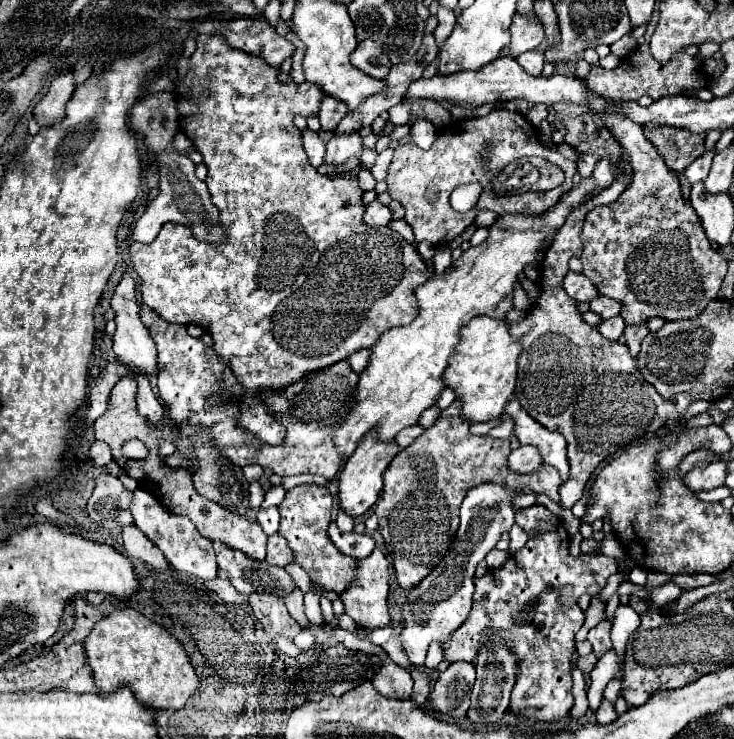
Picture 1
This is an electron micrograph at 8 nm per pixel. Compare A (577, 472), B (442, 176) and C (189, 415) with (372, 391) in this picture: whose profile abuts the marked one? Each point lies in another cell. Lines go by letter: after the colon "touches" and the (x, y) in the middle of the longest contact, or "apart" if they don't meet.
A: touches (569, 213)
B: touches (538, 214)
C: touches (341, 420)

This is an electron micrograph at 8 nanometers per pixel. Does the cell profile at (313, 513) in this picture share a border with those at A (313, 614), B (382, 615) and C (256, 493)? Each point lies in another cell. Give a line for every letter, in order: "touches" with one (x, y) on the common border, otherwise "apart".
A: touches (320, 586)
B: touches (353, 579)
C: apart

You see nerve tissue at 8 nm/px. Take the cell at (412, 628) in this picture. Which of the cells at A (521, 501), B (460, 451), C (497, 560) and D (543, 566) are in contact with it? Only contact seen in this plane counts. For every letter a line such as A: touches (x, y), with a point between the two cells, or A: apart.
A: touches (510, 503)
B: touches (458, 524)
C: touches (489, 552)
D: touches (471, 606)

